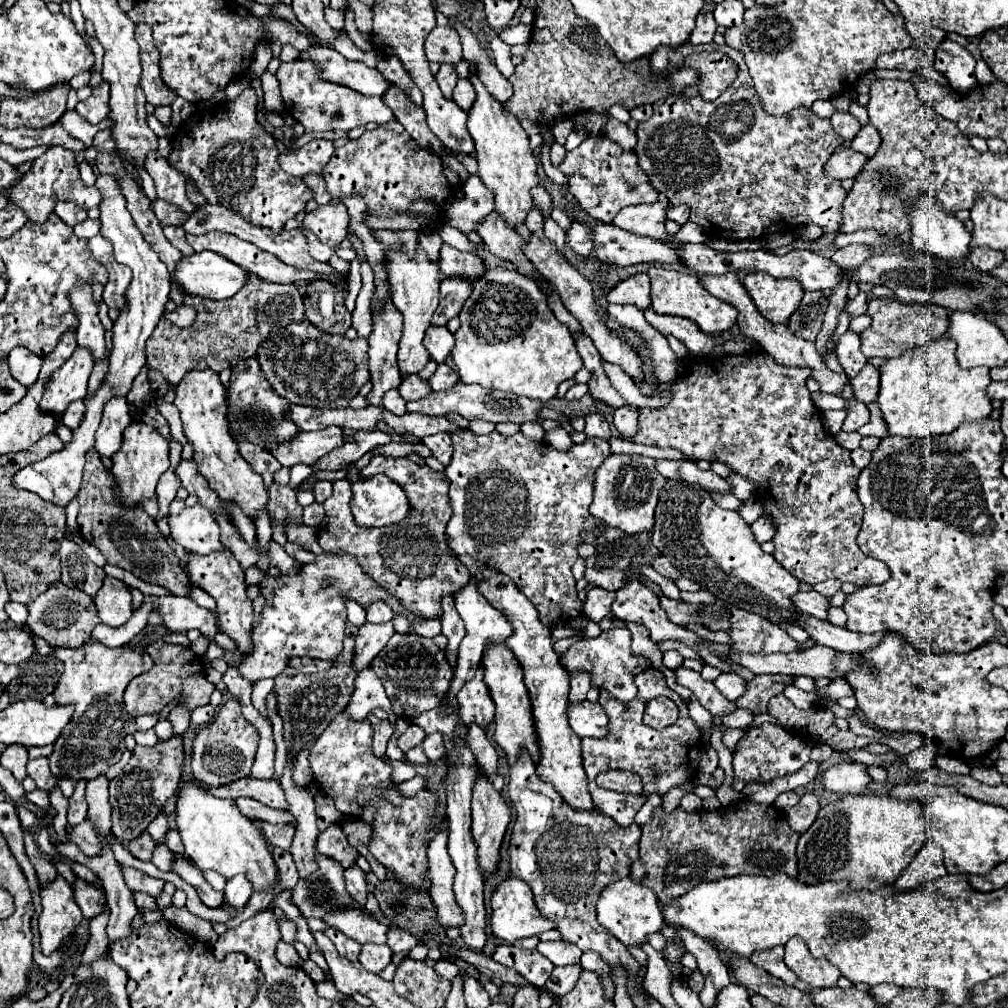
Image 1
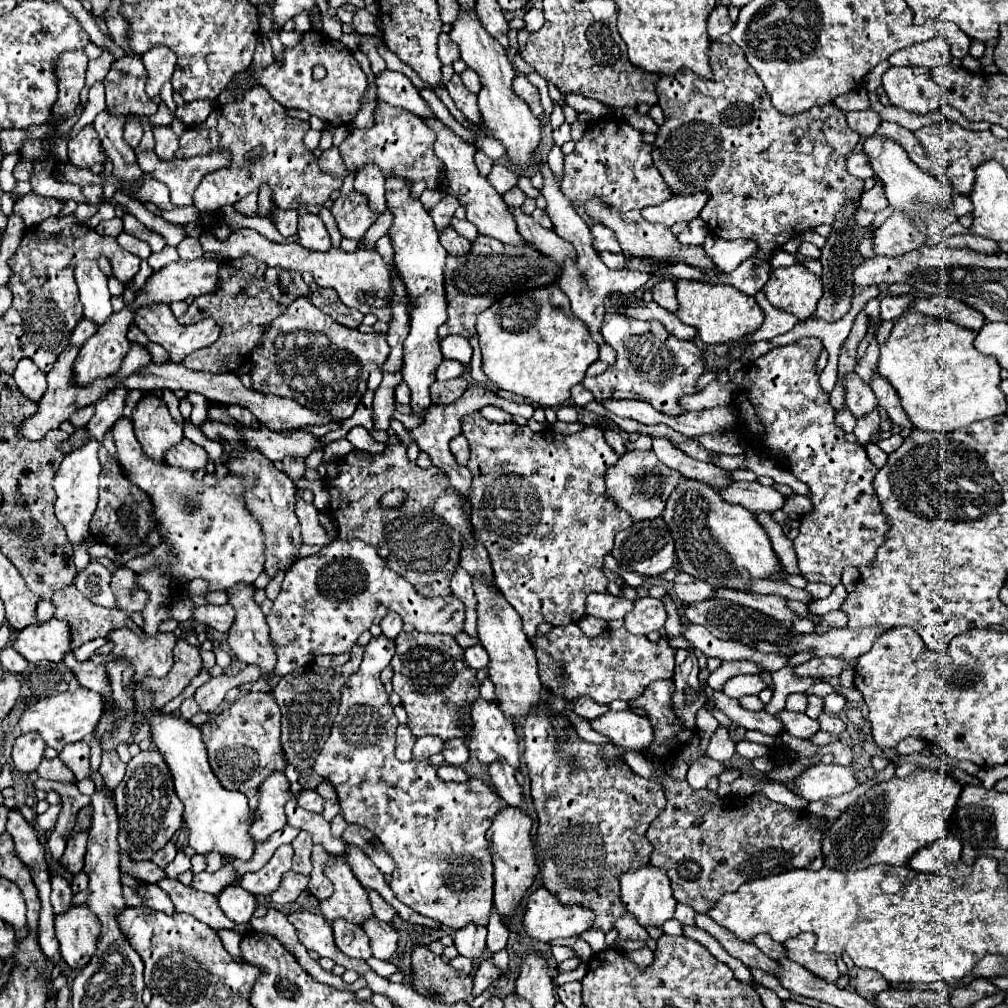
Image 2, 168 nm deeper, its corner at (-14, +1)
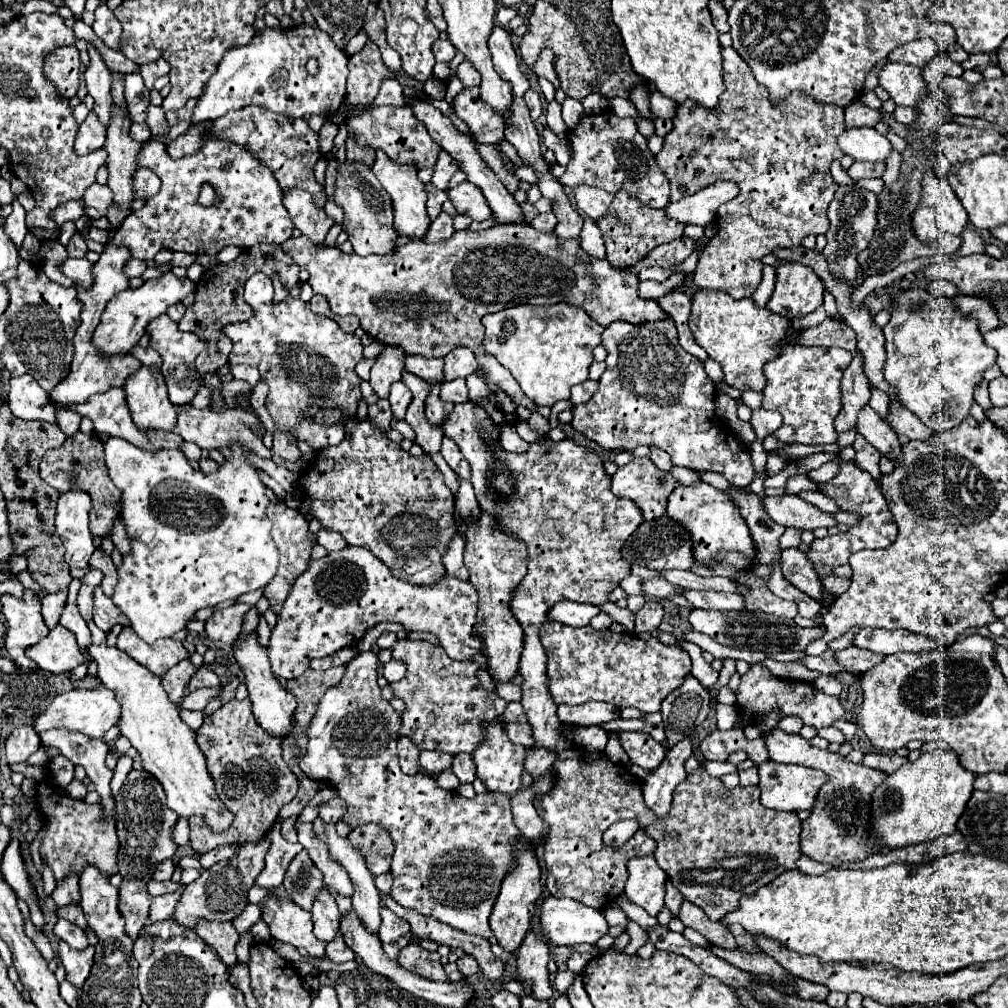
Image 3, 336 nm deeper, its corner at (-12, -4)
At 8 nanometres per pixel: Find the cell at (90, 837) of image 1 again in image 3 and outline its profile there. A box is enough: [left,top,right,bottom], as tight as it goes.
[149,879,179,897]

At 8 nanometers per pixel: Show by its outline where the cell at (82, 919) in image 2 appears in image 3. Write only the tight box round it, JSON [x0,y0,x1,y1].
[59,941,93,987]

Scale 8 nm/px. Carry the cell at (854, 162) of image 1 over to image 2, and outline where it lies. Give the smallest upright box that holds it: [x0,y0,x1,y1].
[847,152,875,180]

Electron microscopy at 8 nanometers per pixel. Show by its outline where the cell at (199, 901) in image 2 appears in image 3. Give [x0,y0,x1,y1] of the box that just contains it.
[195,919,239,967]

